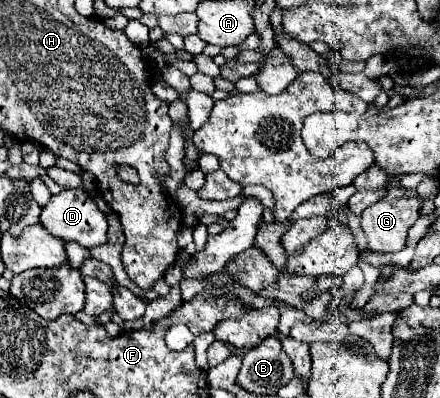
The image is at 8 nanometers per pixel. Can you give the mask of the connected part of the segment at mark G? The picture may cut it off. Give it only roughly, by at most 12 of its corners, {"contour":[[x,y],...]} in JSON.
{"contour":[[387,185],[361,215],[369,249],[403,249],[421,199]]}

